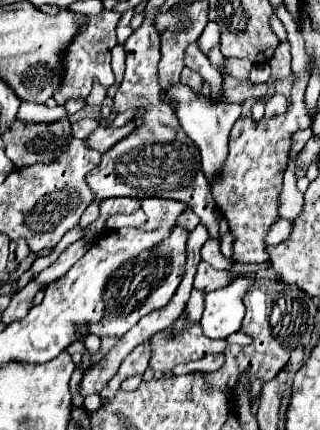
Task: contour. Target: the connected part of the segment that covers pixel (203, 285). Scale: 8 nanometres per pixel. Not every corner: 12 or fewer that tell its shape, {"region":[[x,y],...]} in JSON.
{"region":[[201,262],[195,288],[211,292],[233,282],[227,270],[215,270]]}

